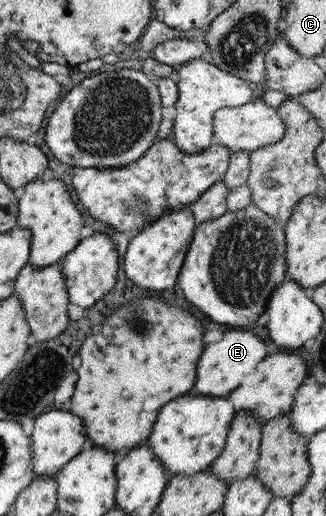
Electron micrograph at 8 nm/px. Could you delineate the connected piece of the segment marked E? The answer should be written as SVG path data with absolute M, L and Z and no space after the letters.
M232 328L222 338L204 348L196 366L196 382L192 392L209 397L226 397L231 394L242 379L256 370L257 364L267 355L266 344L247 328Z

